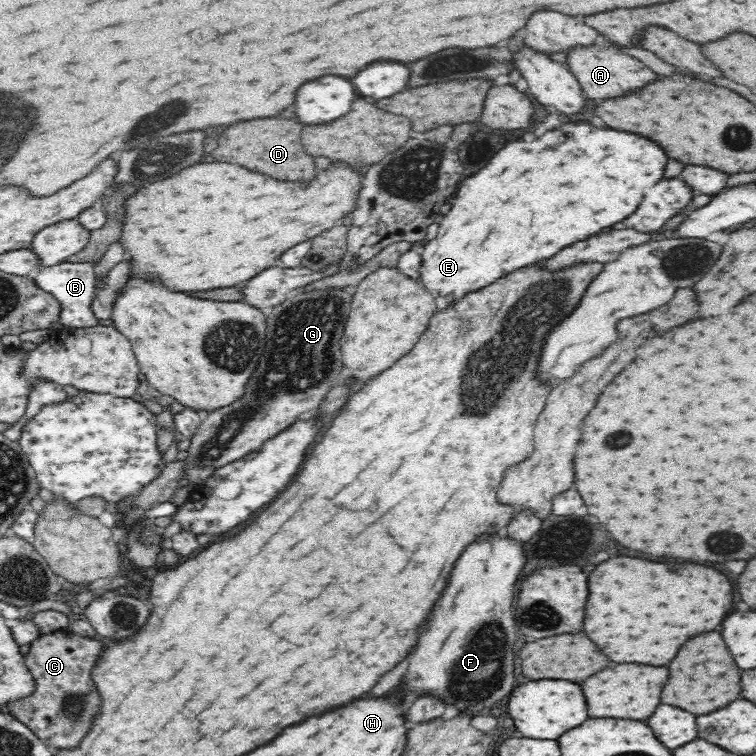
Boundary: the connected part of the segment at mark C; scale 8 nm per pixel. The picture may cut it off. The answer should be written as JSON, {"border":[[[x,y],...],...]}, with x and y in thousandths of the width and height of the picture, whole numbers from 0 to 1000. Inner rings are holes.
{"border":[[[93,833],[54,837],[41,851],[34,878],[48,898],[48,915],[36,925],[11,931],[12,943],[33,958],[69,992],[98,992],[119,971],[135,942],[135,919],[124,886],[138,869],[135,844],[112,843]]]}

